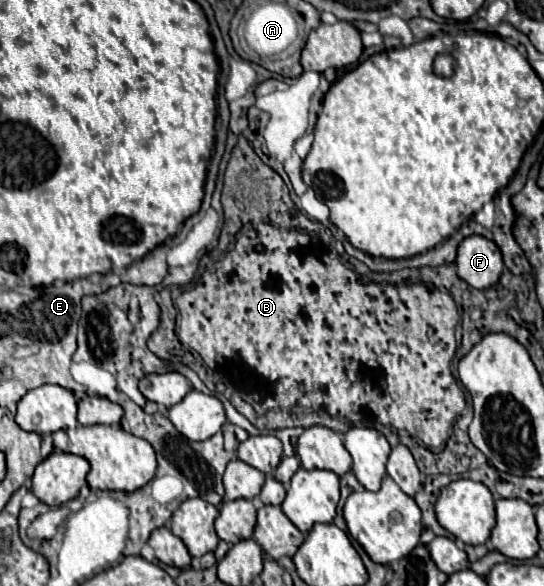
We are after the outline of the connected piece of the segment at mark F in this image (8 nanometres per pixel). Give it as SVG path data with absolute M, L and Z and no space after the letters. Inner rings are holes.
M468 236L458 246L456 272L472 288L486 290L498 282L498 274L506 268L502 262L502 252L498 246L484 236Z

